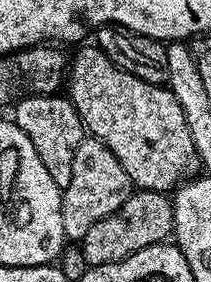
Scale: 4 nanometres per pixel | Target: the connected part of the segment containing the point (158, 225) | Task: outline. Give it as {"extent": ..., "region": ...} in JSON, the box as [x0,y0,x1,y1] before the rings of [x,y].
{"extent":[80,189,173,266],"region":[[[139,189],[114,213],[88,228],[80,246],[87,265],[101,266],[124,259],[147,246],[165,243],[173,235],[173,201],[163,191]]]}

